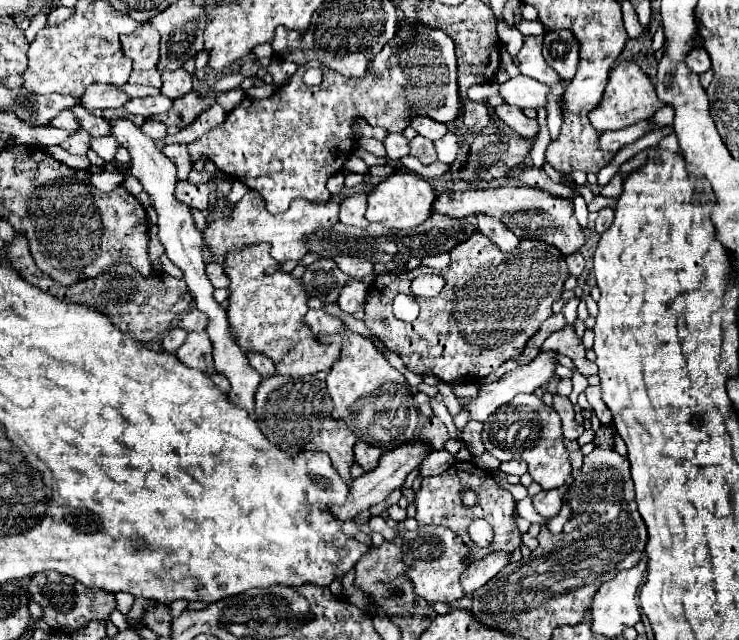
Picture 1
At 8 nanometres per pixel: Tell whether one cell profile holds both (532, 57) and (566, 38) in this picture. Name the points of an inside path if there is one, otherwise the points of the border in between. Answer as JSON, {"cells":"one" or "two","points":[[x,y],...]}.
{"cells":"two","points":[[545,35],[543,41],[543,55],[545,55],[546,62],[564,79],[564,84]]}

